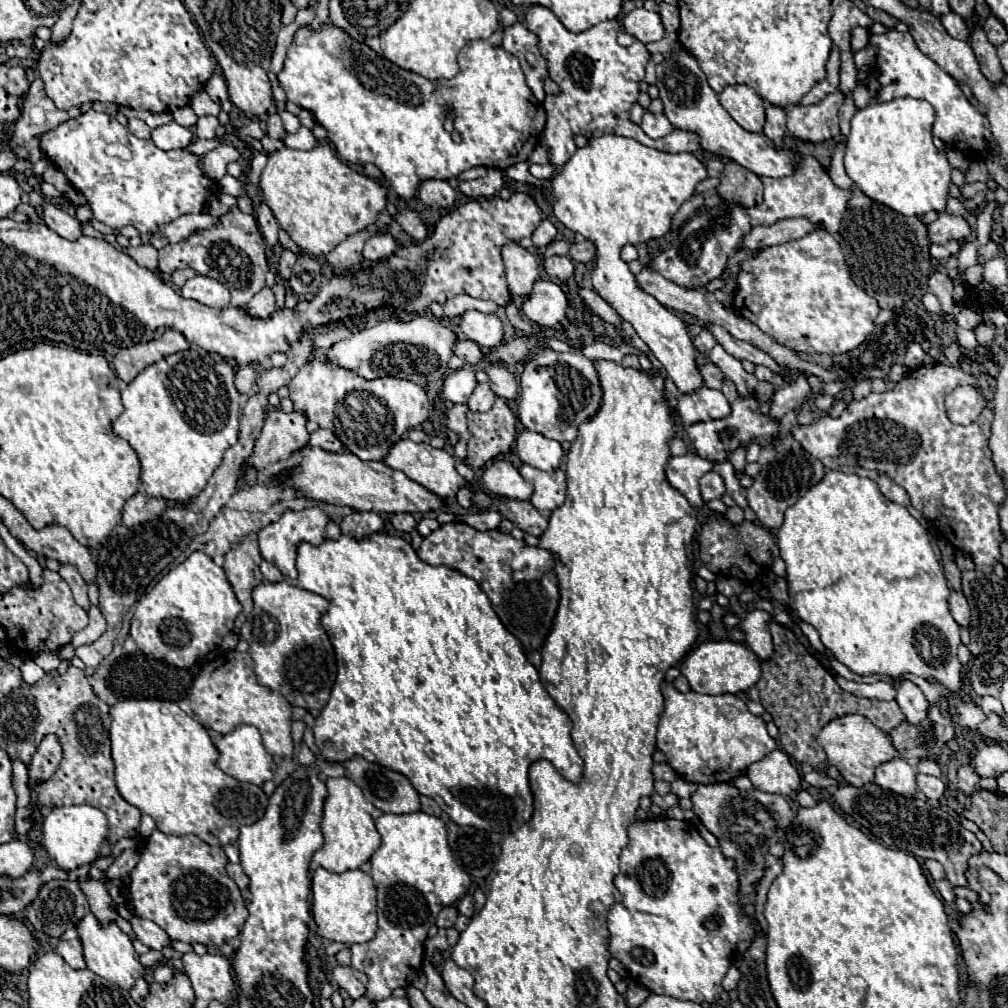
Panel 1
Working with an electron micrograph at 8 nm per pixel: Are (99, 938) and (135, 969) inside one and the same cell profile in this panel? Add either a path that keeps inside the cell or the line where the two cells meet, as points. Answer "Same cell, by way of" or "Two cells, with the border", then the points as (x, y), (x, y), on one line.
Same cell, by way of (117, 951)

